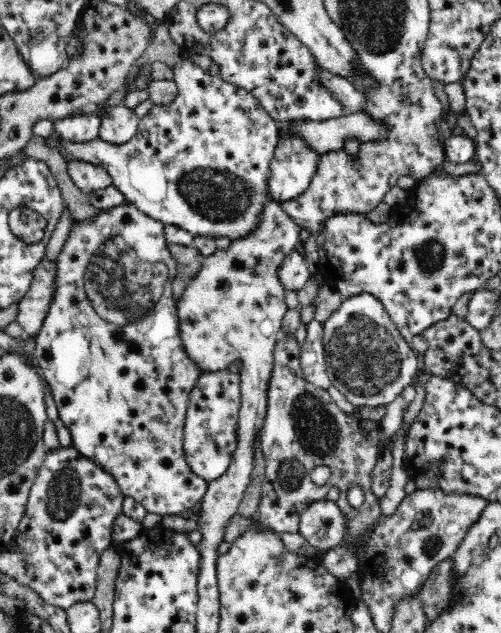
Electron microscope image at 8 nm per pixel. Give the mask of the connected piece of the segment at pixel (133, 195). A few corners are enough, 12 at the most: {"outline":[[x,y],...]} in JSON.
{"outline":[[183,58],[129,142],[48,138],[142,213],[245,240],[279,123]]}

